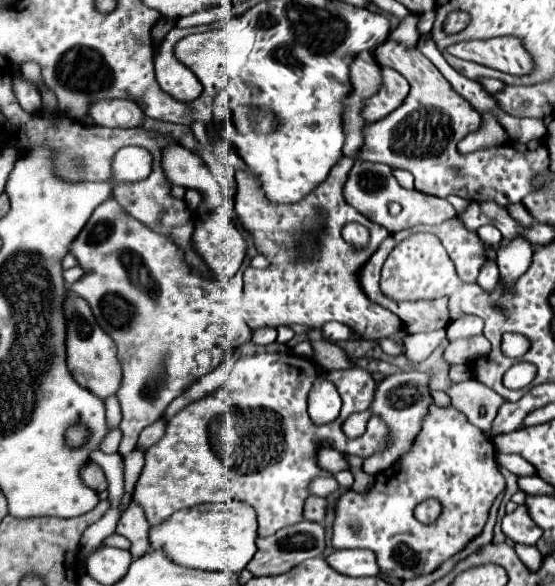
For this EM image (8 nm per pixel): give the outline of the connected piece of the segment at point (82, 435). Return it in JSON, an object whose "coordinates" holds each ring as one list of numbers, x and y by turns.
{"coordinates":[[71,425,71,427,67,429,65,437,67,437,67,445,75,449,75,447,85,445,85,441,89,439,89,431,87,431,83,425]]}

